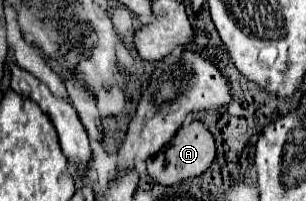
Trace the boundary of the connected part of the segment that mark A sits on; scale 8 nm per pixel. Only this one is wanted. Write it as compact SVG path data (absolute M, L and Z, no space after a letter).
M192 121L190 125L178 131L178 135L164 147L164 151L148 159L148 175L160 185L174 185L178 181L202 175L214 161L214 155L216 155L216 147L212 133L204 127L202 121Z

